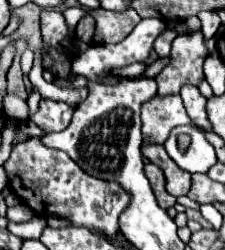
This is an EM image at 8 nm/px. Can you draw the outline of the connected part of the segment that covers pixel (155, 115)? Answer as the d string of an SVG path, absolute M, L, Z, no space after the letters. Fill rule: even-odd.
M170 95L170 97L154 97L152 101L144 103L142 109L142 135L144 135L144 143L146 145L160 145L168 139L170 131L176 125L192 125L196 127L184 105L180 95Z

